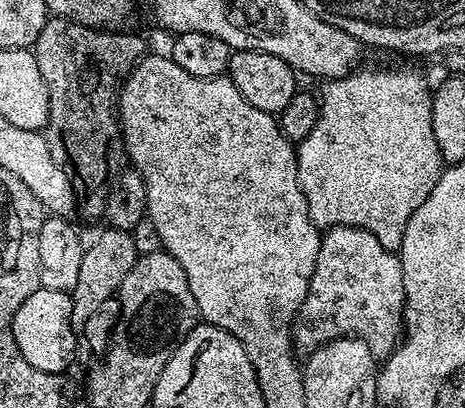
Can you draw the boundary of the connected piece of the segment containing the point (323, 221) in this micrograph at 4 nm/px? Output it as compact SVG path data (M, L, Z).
M362 70L345 74L343 78L332 78L325 83L326 86L320 93L320 109L318 119L308 132L308 136L303 142L297 143L298 151L298 183L306 197L310 221L315 227L329 228L331 226L359 226L362 230L372 232L389 250L397 251L402 244L402 233L406 230L408 220L412 220L412 212L428 200L432 188L436 188L436 180L441 176L444 163L438 145L436 136L432 132L432 90L418 74L409 74L406 70L398 70L395 74L389 74L386 70Z

